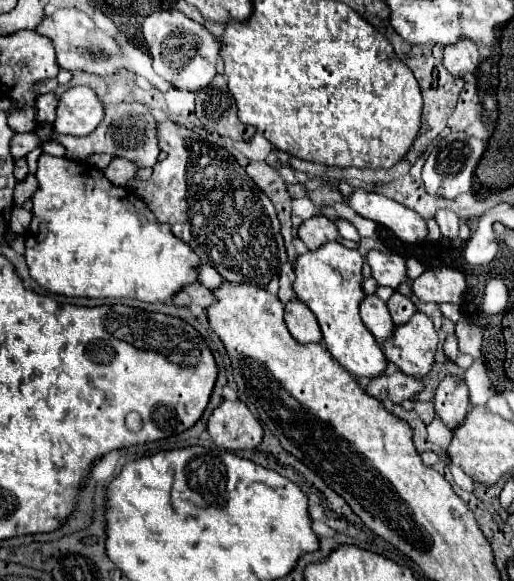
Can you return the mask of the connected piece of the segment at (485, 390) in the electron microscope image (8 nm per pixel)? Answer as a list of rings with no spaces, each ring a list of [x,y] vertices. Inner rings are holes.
[[[475,360],[465,370],[465,382],[469,386],[469,398],[473,404],[487,404],[487,400],[495,394],[495,388],[487,378],[487,372],[481,360]]]

